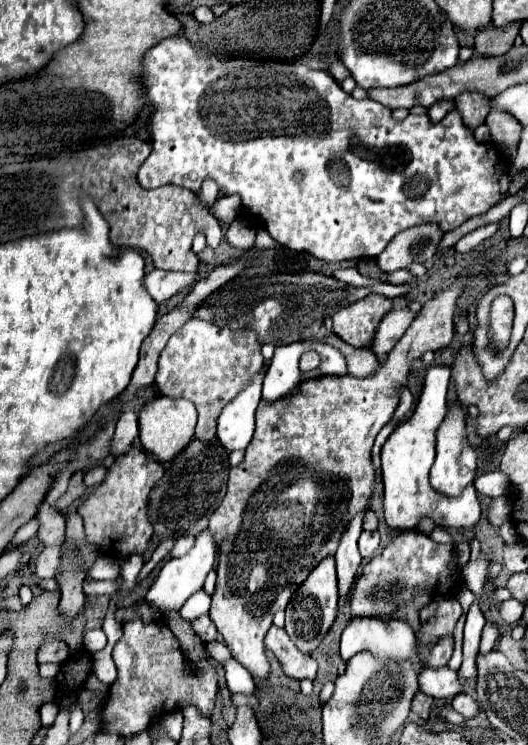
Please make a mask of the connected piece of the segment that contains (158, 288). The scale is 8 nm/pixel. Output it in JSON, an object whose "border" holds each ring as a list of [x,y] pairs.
{"border":[[[153,270],[145,276],[145,288],[157,304],[163,304],[171,296],[191,288],[197,280],[197,272],[165,272]]]}

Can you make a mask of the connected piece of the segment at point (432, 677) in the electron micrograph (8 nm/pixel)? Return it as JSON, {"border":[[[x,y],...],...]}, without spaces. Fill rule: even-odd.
{"border":[[[423,668],[421,680],[419,680],[421,692],[425,692],[431,698],[441,700],[453,700],[457,694],[463,692],[463,680],[457,672],[443,668]]]}

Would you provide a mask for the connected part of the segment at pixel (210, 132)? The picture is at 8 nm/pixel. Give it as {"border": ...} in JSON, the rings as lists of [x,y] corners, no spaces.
{"border":[[[183,34],[175,38],[165,38],[157,46],[153,46],[143,56],[143,70],[141,70],[141,84],[145,92],[145,106],[153,106],[155,110],[147,118],[147,132],[151,136],[151,154],[141,164],[137,172],[137,182],[141,188],[159,188],[165,184],[175,184],[181,188],[189,188],[191,192],[199,192],[203,180],[213,180],[219,186],[221,196],[237,194],[241,198],[243,210],[247,216],[255,218],[263,228],[271,234],[273,240],[279,244],[295,250],[295,252],[309,252],[319,260],[325,262],[343,262],[355,258],[377,258],[381,250],[393,240],[395,234],[401,230],[437,222],[443,232],[449,232],[461,226],[465,220],[485,214],[491,206],[499,202],[501,188],[497,184],[501,172],[509,168],[507,158],[497,150],[493,144],[477,144],[473,134],[463,126],[459,112],[449,112],[441,122],[433,124],[427,116],[409,114],[405,120],[395,120],[391,110],[381,106],[379,102],[365,98],[355,100],[353,96],[345,94],[341,86],[323,70],[313,70],[305,64],[293,62],[273,62],[273,60],[255,60],[255,58],[229,58],[217,54],[217,50],[209,46],[195,46]]]}

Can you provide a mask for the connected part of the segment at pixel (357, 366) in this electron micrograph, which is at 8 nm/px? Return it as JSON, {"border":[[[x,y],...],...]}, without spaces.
{"border":[[[335,334],[325,338],[325,342],[331,344],[331,346],[337,346],[347,356],[347,366],[349,366],[349,374],[351,376],[369,378],[369,376],[373,376],[377,372],[379,360],[369,348],[353,348],[353,346],[341,342]]]}

